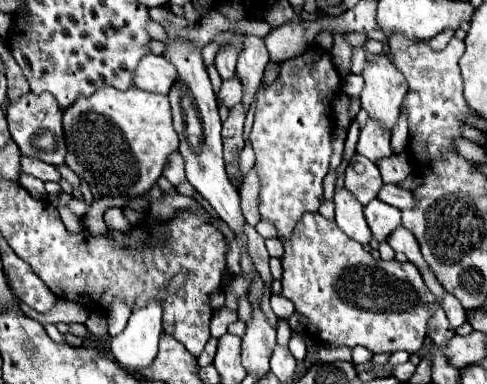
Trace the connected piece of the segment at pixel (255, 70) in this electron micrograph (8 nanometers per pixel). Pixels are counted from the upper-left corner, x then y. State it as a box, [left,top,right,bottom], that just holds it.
[236,36,270,110]

